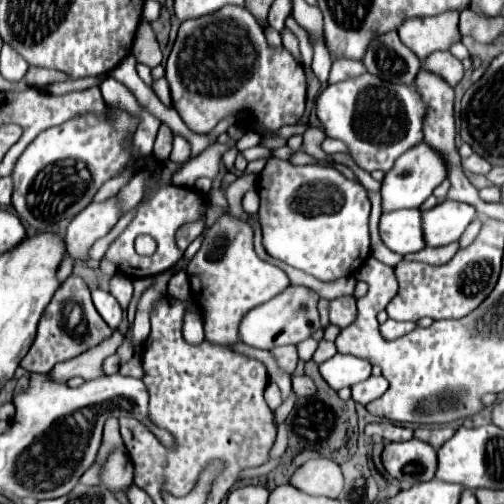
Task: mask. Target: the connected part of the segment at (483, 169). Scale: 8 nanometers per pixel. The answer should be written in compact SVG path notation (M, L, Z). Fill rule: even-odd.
M471 155L471 157L467 157L467 159L463 159L463 163L461 163L461 167L465 169L465 171L471 171L471 173L481 173L481 175L485 175L489 169L491 169L491 165L483 159L483 157L479 157L479 155Z

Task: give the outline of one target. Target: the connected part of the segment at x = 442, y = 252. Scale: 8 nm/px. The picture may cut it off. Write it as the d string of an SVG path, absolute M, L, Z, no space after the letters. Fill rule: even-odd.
M451 243L445 247L425 247L419 253L405 255L405 261L419 261L419 263L429 263L429 265L443 265L447 263L459 249L459 243Z

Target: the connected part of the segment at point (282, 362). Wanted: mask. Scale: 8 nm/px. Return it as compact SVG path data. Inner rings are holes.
M285 345L285 347L275 347L271 349L271 353L277 357L277 363L283 371L293 373L297 367L297 347L295 345Z

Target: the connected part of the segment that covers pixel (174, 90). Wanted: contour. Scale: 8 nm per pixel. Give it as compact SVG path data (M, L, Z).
M227 5L213 15L189 19L181 23L177 41L165 65L165 77L171 87L171 97L185 125L195 133L209 133L223 117L233 111L249 111L249 117L277 131L281 125L295 125L305 111L305 73L285 47L269 47L255 17L235 5Z

